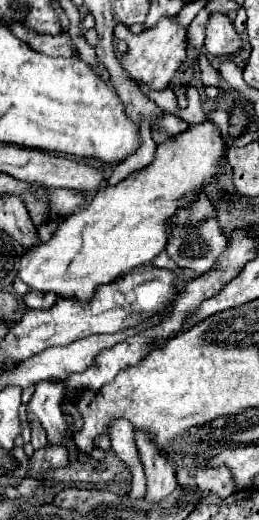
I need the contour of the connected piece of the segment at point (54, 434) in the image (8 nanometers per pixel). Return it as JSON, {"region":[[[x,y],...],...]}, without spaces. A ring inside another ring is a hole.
{"region":[[[39,381],[35,385],[35,393],[27,403],[27,411],[35,413],[47,431],[47,439],[53,445],[67,445],[69,455],[77,451],[75,443],[67,435],[67,423],[61,413],[63,401],[63,383],[55,381]]]}

